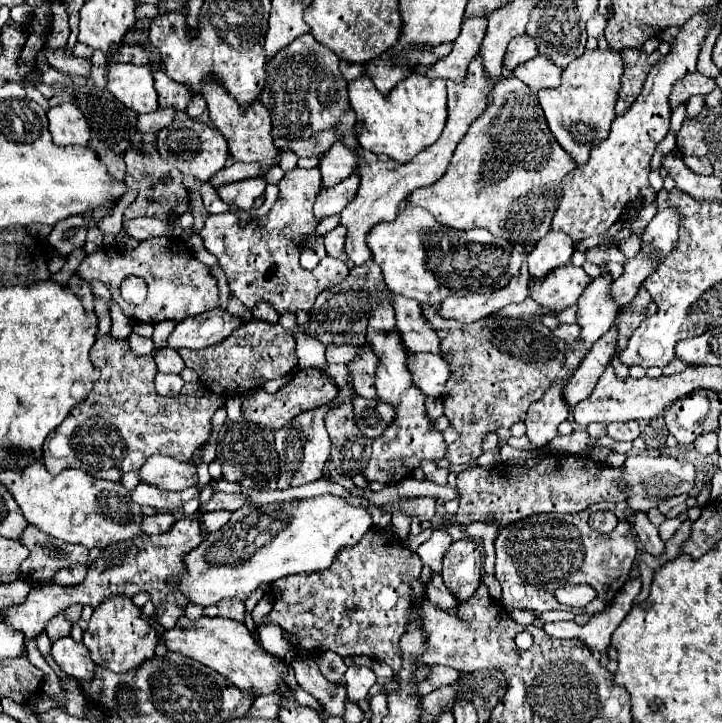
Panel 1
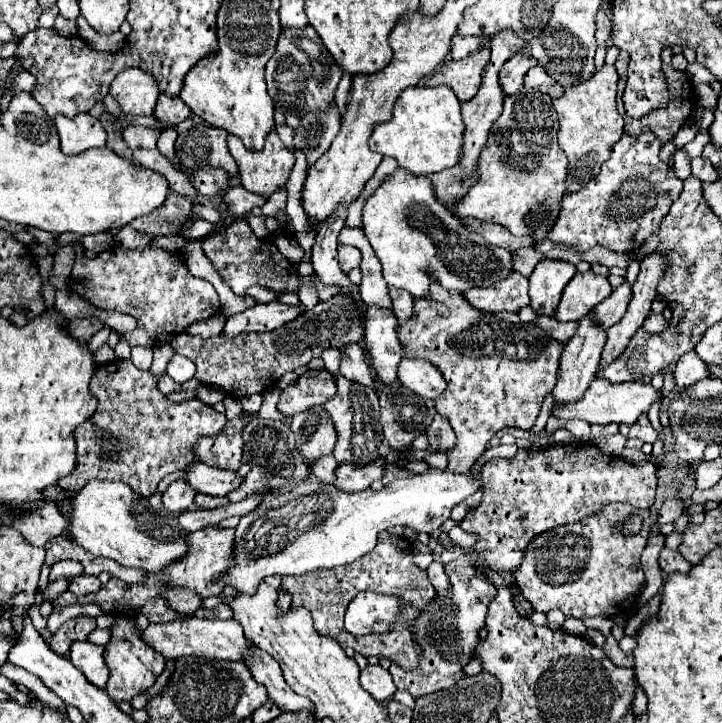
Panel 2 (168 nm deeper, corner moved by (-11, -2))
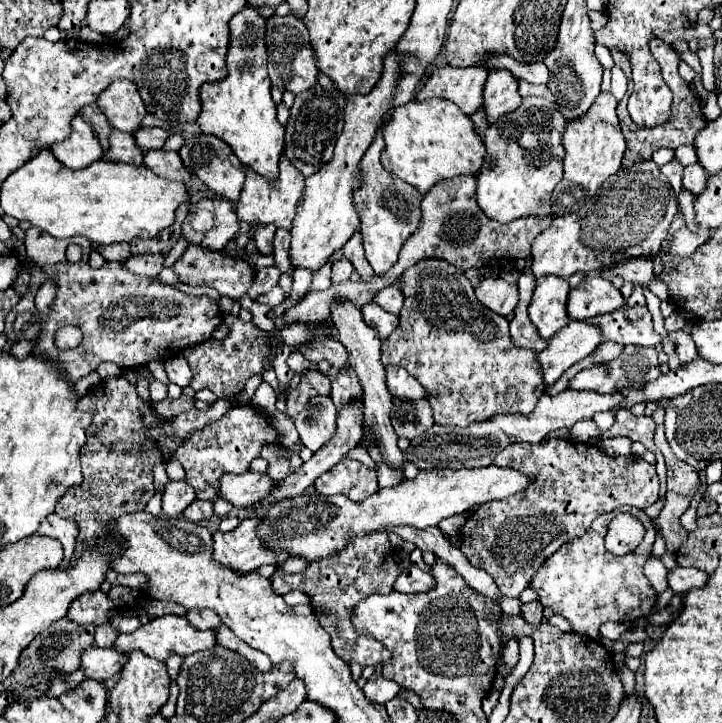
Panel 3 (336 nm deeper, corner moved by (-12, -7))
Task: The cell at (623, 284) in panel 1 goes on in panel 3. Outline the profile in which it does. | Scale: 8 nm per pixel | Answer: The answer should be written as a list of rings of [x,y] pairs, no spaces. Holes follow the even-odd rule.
[[[572,320],[548,346],[538,354],[538,364],[544,374],[546,388],[552,386],[572,364],[580,362],[588,354],[592,354],[604,338],[600,338],[600,330],[596,326],[588,326],[588,322]]]

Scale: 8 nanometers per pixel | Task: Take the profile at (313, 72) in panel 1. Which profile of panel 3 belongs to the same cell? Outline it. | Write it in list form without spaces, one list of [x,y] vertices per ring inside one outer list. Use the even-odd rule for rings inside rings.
[[[276,14],[266,18],[266,48],[268,48],[268,76],[272,84],[276,84],[280,90],[290,88],[294,94],[298,94],[308,90],[308,86],[316,84],[318,70],[308,40],[308,30],[300,18]]]

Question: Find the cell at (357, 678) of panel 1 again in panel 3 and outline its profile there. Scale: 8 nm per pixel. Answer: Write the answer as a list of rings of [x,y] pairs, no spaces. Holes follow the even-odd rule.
[[[374,674],[374,676],[366,682],[366,686],[364,686],[362,690],[364,690],[364,696],[366,696],[370,702],[374,702],[374,704],[386,704],[388,700],[392,700],[392,698],[398,696],[400,686],[398,686],[396,682],[392,682],[392,680],[382,678],[380,674]]]

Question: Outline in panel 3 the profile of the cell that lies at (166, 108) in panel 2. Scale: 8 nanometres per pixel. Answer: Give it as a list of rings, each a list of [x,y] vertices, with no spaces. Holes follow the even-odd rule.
[[[142,128],[142,130],[136,130],[134,140],[136,140],[136,146],[144,152],[160,150],[168,140],[168,132],[162,128]]]

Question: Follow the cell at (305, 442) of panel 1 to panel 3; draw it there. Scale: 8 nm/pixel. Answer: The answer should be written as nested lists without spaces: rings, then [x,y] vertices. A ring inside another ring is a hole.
[[[316,396],[294,420],[302,444],[316,452],[336,432],[336,406],[330,396]]]

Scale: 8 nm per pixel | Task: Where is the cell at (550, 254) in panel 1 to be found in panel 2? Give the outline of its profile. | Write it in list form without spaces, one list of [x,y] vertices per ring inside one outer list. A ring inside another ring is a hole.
[[[541,259],[529,275],[531,307],[539,315],[553,315],[565,285],[575,275],[575,265],[563,259]]]

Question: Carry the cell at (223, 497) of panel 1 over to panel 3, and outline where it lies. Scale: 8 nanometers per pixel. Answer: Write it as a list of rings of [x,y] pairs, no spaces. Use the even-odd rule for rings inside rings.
[[[195,499],[194,502],[184,510],[182,516],[184,519],[195,523],[208,520],[214,514],[213,504],[213,501]]]

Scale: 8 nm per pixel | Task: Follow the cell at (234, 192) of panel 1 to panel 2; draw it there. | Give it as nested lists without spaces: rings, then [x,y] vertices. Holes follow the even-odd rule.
[[[233,185],[233,187],[227,189],[223,201],[227,203],[231,215],[237,217],[237,219],[241,219],[241,217],[245,217],[245,213],[249,213],[251,209],[263,207],[267,199],[255,195],[255,193],[251,193],[251,191],[247,191],[247,189],[243,189],[241,185]]]

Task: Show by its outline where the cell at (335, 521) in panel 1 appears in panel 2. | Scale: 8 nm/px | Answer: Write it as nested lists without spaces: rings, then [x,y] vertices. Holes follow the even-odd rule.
[[[431,469],[427,473],[407,477],[407,479],[397,479],[391,485],[383,487],[381,491],[371,491],[365,489],[363,493],[343,493],[335,485],[325,485],[325,483],[311,483],[303,481],[303,485],[289,489],[289,493],[273,493],[267,497],[257,509],[251,513],[243,515],[239,521],[239,527],[235,529],[235,541],[233,541],[233,561],[235,565],[223,573],[223,583],[235,587],[237,593],[247,593],[253,595],[263,583],[265,577],[269,575],[305,575],[309,571],[319,571],[319,569],[333,569],[339,565],[347,565],[369,551],[375,549],[377,545],[377,535],[379,531],[391,529],[395,525],[411,527],[419,533],[437,533],[441,525],[449,519],[451,509],[461,503],[465,497],[475,493],[481,487],[481,481],[473,479],[471,475],[455,475],[451,471],[437,471]]]

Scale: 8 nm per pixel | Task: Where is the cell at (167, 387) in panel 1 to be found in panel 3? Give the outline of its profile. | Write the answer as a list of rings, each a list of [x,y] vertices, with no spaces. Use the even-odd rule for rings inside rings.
[[[148,374],[148,382],[150,382],[150,398],[152,402],[158,402],[158,400],[164,400],[166,398],[166,384],[156,380],[152,374]]]

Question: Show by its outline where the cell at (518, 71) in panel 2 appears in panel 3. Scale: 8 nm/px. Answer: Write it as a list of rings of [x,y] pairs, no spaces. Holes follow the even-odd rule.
[[[490,70],[484,86],[484,114],[486,122],[494,124],[502,114],[514,112],[522,98],[516,90],[518,80],[508,70]]]

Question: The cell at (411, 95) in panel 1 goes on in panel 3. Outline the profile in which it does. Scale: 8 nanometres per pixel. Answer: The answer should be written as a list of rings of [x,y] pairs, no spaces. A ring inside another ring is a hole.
[[[442,98],[426,102],[408,102],[408,106],[396,108],[384,124],[384,166],[398,178],[426,194],[442,180],[456,176],[478,176],[486,162],[484,138],[474,130],[474,122],[458,106]]]

